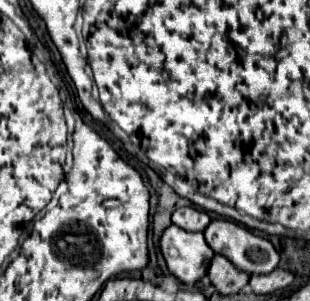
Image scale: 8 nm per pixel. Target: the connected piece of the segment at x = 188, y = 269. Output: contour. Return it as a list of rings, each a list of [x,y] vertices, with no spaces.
[[[174,224],[164,230],[160,238],[160,252],[170,274],[174,274],[182,284],[196,284],[202,276],[206,276],[208,260],[214,256],[202,232],[186,232]]]

